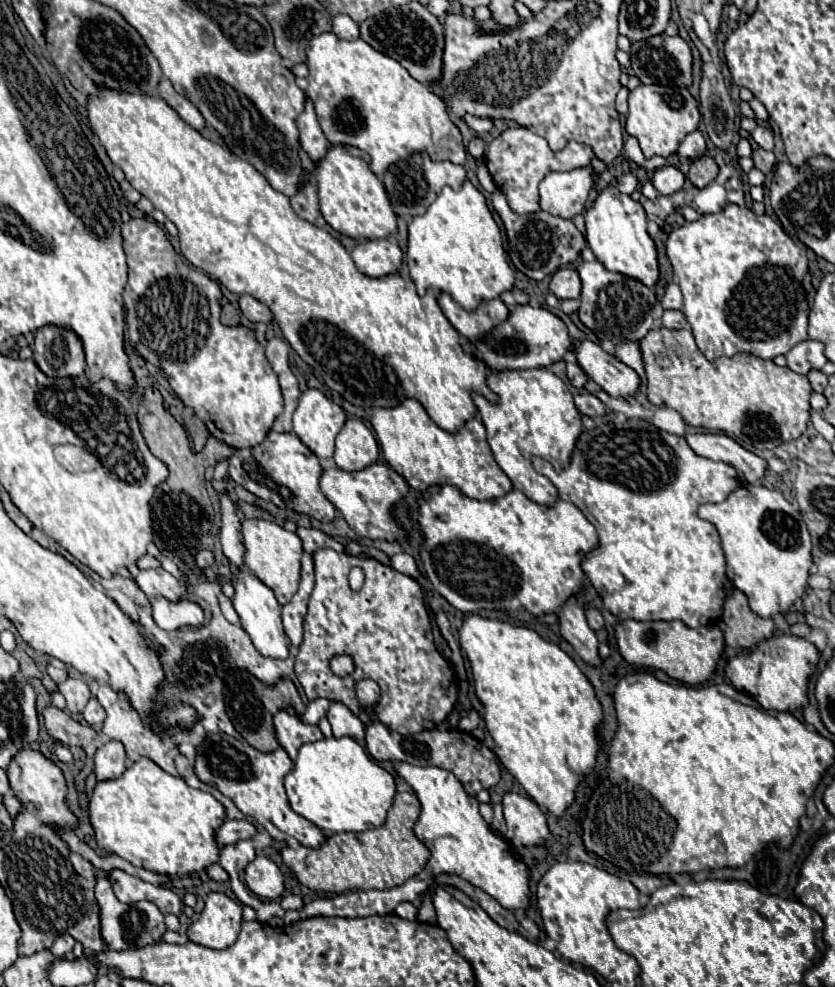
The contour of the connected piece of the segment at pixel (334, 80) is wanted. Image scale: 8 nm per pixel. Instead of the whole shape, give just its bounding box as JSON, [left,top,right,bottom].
[307,33,467,175]

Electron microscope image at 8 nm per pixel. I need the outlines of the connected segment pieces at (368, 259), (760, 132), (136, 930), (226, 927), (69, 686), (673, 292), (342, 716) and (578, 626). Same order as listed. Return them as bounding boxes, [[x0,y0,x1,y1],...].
[[351,237,403,277],[751,125,773,151],[95,875,167,951],[187,893,241,949],[59,677,91,713],[661,283,683,309],[327,701,365,739],[559,597,603,667]]

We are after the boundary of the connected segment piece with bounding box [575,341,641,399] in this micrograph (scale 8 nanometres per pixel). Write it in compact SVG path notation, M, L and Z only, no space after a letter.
M579 341L575 343L577 361L583 367L583 371L601 385L605 393L611 397L633 397L641 385L639 375L621 363L617 357L605 353L601 345L593 341Z

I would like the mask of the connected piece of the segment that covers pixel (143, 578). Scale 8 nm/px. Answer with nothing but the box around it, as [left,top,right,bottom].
[137,569,185,601]

